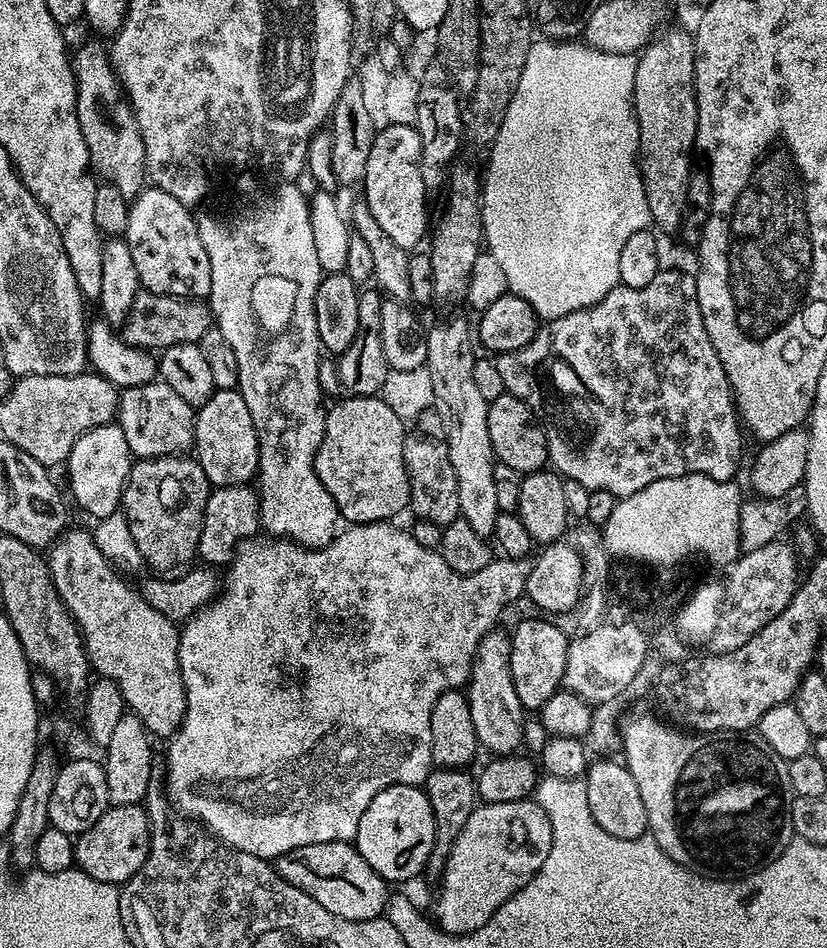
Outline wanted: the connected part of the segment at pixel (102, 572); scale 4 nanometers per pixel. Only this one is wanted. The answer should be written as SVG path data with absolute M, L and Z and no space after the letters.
M72 526L61 532L51 545L46 559L54 586L80 628L89 665L95 671L97 668L101 677L116 683L118 690L122 690L127 711L138 717L153 737L172 737L184 720L186 710L186 686L182 682L178 662L180 628L169 616L163 616L151 599L147 600L126 581L120 580L121 573L105 558L102 550L98 550L87 527L84 529Z

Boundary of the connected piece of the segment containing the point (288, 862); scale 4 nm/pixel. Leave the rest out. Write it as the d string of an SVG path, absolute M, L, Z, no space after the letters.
M343 840L298 846L298 850L276 857L274 867L283 880L310 894L318 906L326 906L326 910L330 910L330 914L338 914L338 918L378 920L385 915L390 895L389 881L383 880L378 870L362 858L355 843Z

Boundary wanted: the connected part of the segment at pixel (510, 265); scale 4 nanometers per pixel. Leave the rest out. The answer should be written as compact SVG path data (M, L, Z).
M537 39L528 49L522 74L518 78L518 86L510 98L498 134L490 145L492 157L488 160L488 169L483 169L480 193L480 217L484 220L486 248L502 265L502 270L506 273L509 293L521 296L526 302L530 302L530 306L541 321L557 320L571 312L594 306L599 300L606 298L606 294L610 294L610 290L614 290L620 284L618 258L622 254L622 246L626 246L626 238L630 238L630 234L645 231L652 224L652 211L646 198L644 180L640 176L638 163L640 131L636 121L636 109L632 106L636 62L635 55L599 52L597 48L589 48L583 42Z

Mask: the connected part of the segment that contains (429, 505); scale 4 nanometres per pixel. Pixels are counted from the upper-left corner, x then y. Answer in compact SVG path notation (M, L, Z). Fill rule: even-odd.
M408 434L404 438L402 458L410 482L410 512L418 519L437 526L461 519L458 506L458 474L454 474L454 466L450 466L447 443L419 434Z

